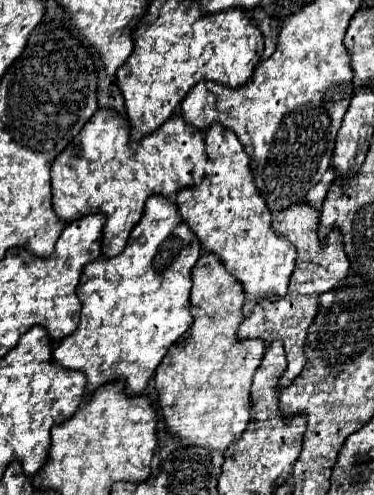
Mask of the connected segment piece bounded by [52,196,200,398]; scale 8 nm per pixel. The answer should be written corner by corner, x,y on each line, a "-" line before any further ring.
150,196
150,200
146,200
140,222
130,232
126,248
114,258
100,256
84,268
76,290
82,302
80,324
70,336
56,344
52,352
52,362
62,368
78,370
86,376
86,398
90,398
98,388
118,380
124,380
126,396
134,398
144,392
168,348
192,324
192,316
188,310
188,298
192,288
190,272
198,258
198,238
190,232
190,228
186,228
186,224
182,224
174,204
162,196

